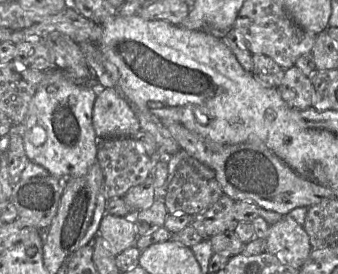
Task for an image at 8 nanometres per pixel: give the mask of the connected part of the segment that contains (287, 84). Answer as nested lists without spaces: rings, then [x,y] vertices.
[[[295,65],[284,70],[279,92],[286,104],[297,110],[306,110],[312,107],[314,87],[309,77]]]

